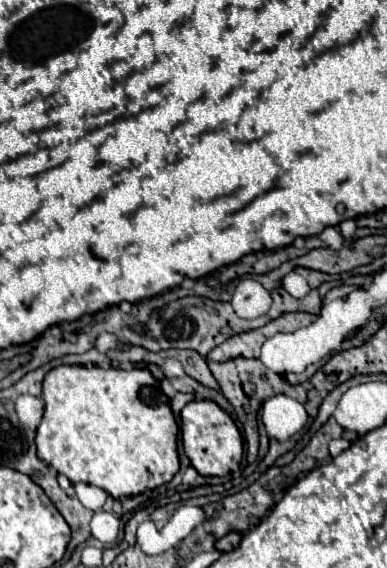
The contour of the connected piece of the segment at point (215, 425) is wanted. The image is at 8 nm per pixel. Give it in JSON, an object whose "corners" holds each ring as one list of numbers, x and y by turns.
{"corners":[[191,401,181,409,181,439,185,455,201,475,227,475,239,467,243,457,243,437,231,419,215,401]]}

